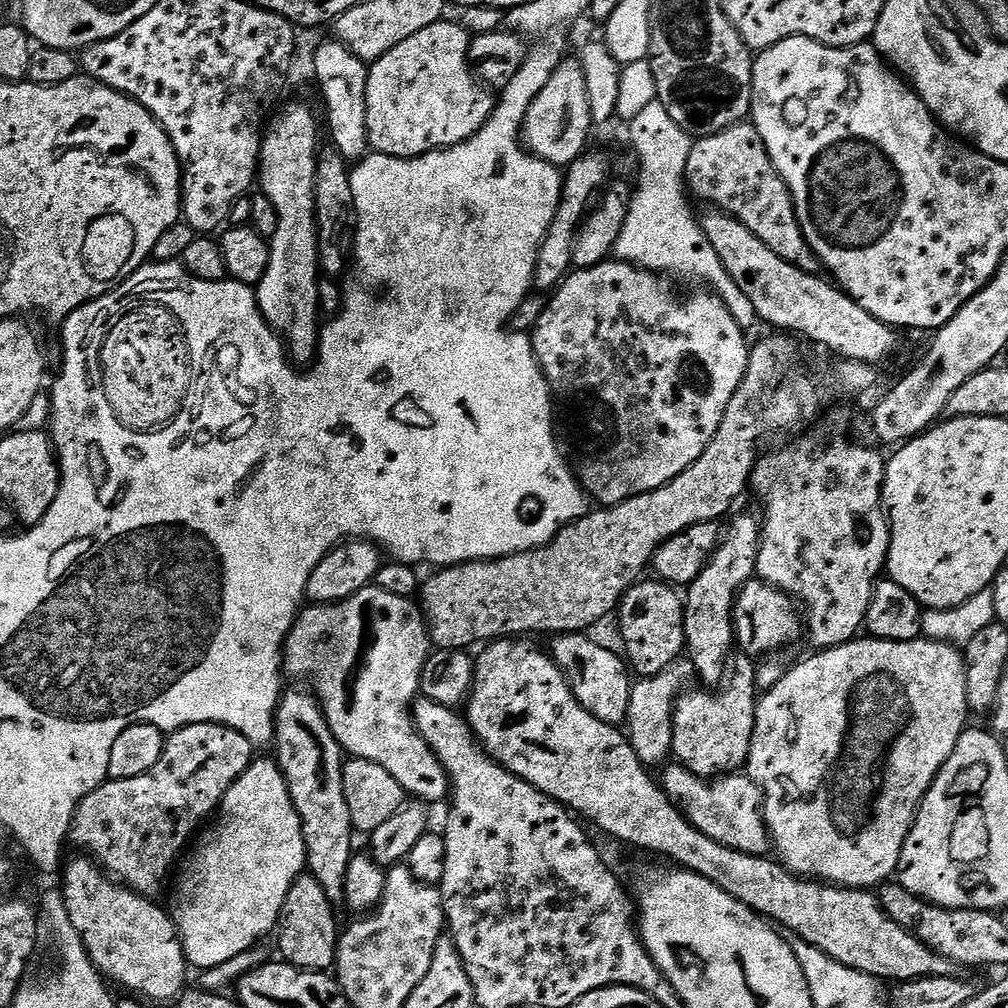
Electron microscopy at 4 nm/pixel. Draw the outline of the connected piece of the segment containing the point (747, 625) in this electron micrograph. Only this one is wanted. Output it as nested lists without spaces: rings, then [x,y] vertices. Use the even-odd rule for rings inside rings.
[[[759,578],[747,580],[736,596],[736,611],[732,613],[739,651],[753,658],[768,658],[776,654],[779,648],[786,647],[802,632],[802,616],[798,608],[796,613],[795,607],[797,605],[792,597],[781,588],[767,584]]]

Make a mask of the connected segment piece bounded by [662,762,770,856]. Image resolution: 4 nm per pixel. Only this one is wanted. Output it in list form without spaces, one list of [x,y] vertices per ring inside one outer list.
[[[678,762],[673,768],[665,767],[662,787],[664,793],[678,802],[688,820],[706,838],[714,838],[714,842],[722,842],[722,846],[730,846],[739,852],[751,856],[768,856],[770,837],[764,824],[762,797],[756,783],[744,774],[724,774],[716,779],[701,778],[693,772],[687,772]]]

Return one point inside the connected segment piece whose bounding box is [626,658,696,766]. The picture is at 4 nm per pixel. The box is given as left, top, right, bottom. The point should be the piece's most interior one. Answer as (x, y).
(650, 725)

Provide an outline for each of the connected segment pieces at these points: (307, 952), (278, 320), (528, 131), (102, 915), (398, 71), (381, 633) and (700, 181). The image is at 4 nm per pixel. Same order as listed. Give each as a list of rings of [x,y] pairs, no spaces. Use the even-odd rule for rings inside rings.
[[[302,874],[290,886],[280,911],[280,952],[285,961],[293,964],[302,972],[327,973],[336,962],[336,945],[338,943],[338,928],[336,932],[337,909],[326,898],[326,890],[318,886],[318,882],[310,874]]]
[[[286,104],[267,121],[263,139],[260,141],[258,188],[263,196],[274,202],[274,210],[278,210],[278,230],[270,238],[270,262],[266,266],[266,274],[259,284],[255,285],[254,291],[264,320],[280,337],[291,363],[296,366],[308,366],[316,359],[316,345],[322,327],[318,296],[321,271],[320,259],[316,253],[316,207],[314,206],[316,161],[322,152],[322,147],[320,148],[322,124],[321,121],[320,124],[316,121],[315,114],[306,105]]]
[[[561,59],[550,74],[546,86],[530,102],[524,118],[522,144],[539,160],[545,160],[557,166],[573,164],[579,156],[583,156],[589,147],[588,135],[594,131],[590,102],[586,94],[586,78],[582,74],[579,59]]]
[[[69,859],[63,865],[62,895],[66,914],[70,914],[70,922],[74,922],[74,930],[78,930],[80,941],[84,944],[84,951],[92,959],[93,966],[113,985],[121,984],[128,991],[125,993],[135,994],[145,1001],[146,999],[175,1001],[176,997],[185,991],[184,979],[187,978],[188,972],[190,973],[190,965],[184,958],[184,947],[171,915],[165,909],[163,912],[156,905],[155,899],[139,896],[133,888],[124,887],[119,880],[109,876],[95,860],[83,859],[72,861]]]
[[[445,18],[434,26],[426,26],[426,30],[418,30],[418,34],[406,38],[406,42],[398,42],[394,50],[382,54],[368,69],[368,81],[366,82],[366,134],[368,135],[368,147],[373,153],[382,156],[393,156],[399,160],[409,160],[415,156],[424,156],[427,152],[436,152],[440,148],[449,148],[455,144],[461,144],[470,139],[491,117],[494,107],[494,96],[485,85],[481,84],[472,75],[472,67],[468,65],[468,42],[470,34],[464,28],[463,23],[451,24],[451,19]]]
[[[369,586],[362,589],[358,594],[354,594],[345,600],[340,600],[336,604],[317,604],[315,606],[305,607],[297,615],[296,621],[292,624],[290,634],[284,642],[284,662],[282,668],[287,675],[289,672],[294,679],[309,680],[312,683],[310,685],[311,691],[314,693],[316,699],[320,701],[320,709],[324,711],[326,722],[330,726],[334,738],[340,743],[341,749],[349,757],[357,760],[369,760],[378,766],[382,766],[382,770],[390,770],[390,774],[394,774],[394,778],[404,788],[405,793],[409,797],[415,798],[425,805],[433,806],[432,804],[438,803],[439,800],[447,801],[449,799],[450,785],[448,783],[448,775],[442,766],[442,762],[438,762],[434,750],[430,750],[430,746],[426,746],[426,742],[418,734],[416,724],[412,721],[411,710],[412,704],[421,691],[420,680],[424,676],[424,667],[426,666],[429,655],[430,637],[421,605],[406,598],[398,598],[398,594],[386,594],[386,590],[379,586]]]
[[[741,122],[718,134],[699,137],[688,155],[684,178],[687,191],[693,197],[696,195],[713,209],[742,222],[742,226],[746,226],[754,238],[762,238],[778,258],[798,266],[803,272],[821,271],[820,261],[804,241],[790,190],[778,170],[774,170],[774,162],[770,162],[770,154],[752,123]]]

